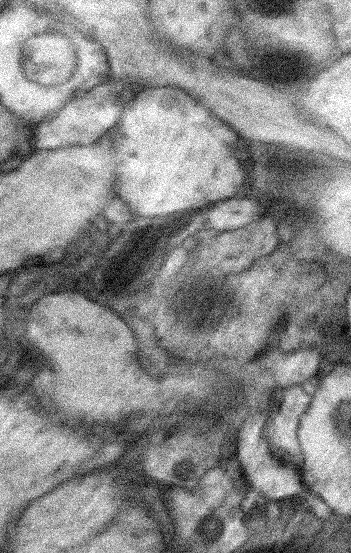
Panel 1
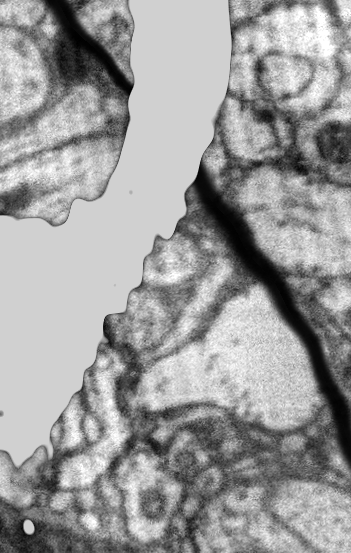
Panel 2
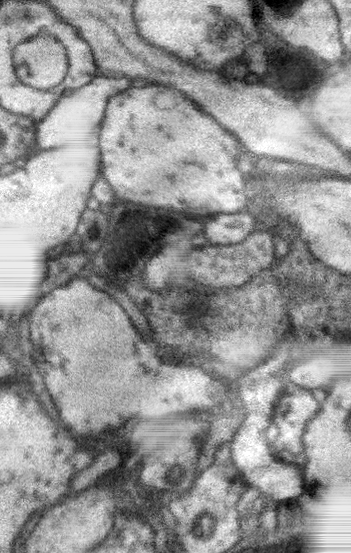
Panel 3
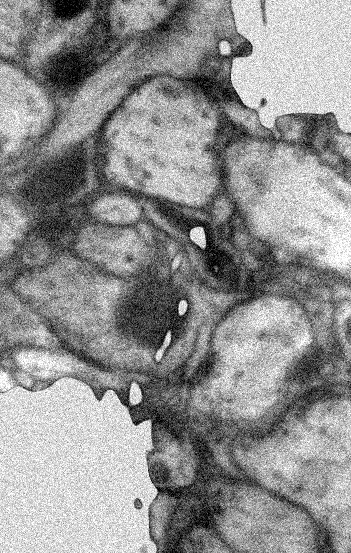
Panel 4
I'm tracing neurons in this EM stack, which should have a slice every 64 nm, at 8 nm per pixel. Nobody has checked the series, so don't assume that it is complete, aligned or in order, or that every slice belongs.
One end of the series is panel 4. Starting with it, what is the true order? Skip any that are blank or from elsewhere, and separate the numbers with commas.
4, 1, 3, 2

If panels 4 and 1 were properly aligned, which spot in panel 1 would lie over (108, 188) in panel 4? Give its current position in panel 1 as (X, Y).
(241, 194)

